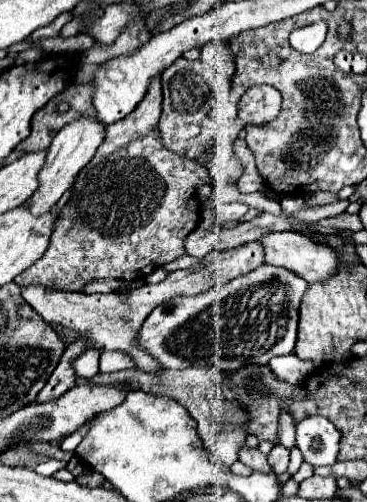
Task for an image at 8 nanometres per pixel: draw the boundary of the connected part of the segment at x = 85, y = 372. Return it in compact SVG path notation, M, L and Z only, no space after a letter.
M88 349L88 351L84 351L74 361L76 375L82 377L82 379L92 379L92 375L98 373L98 357L100 357L100 349Z

